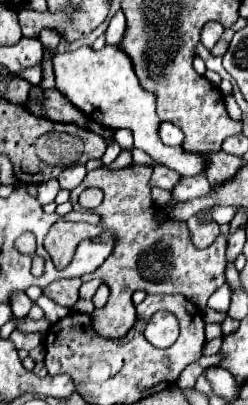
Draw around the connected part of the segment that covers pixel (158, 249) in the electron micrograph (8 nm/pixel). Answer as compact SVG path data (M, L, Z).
M130 165L118 171L94 169L70 195L74 209L84 211L78 205L78 195L88 187L102 189L104 201L94 209L94 213L100 215L100 231L112 231L116 239L112 255L94 273L81 277L82 282L102 279L110 287L108 303L90 315L96 333L104 339L122 339L136 323L136 307L132 303L134 291L180 293L204 310L208 297L226 281L226 237L220 235L210 247L198 249L190 239L190 229L186 223L176 223L170 217L160 219L160 209L150 197L148 181L152 171L152 165Z

